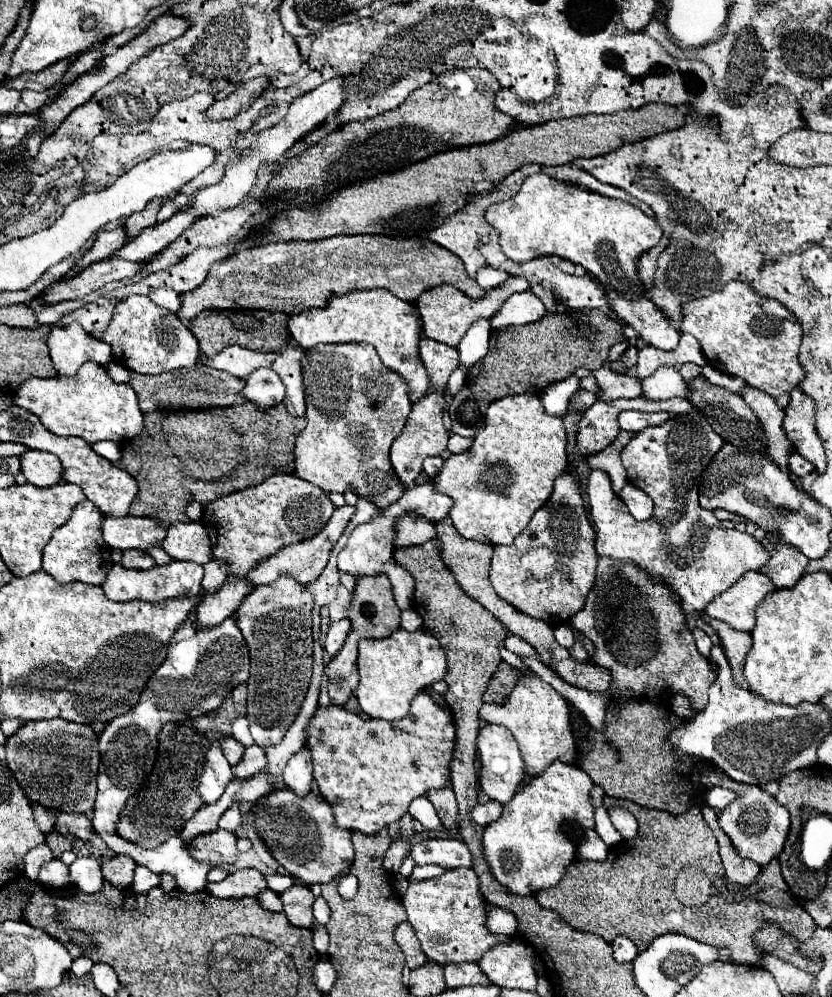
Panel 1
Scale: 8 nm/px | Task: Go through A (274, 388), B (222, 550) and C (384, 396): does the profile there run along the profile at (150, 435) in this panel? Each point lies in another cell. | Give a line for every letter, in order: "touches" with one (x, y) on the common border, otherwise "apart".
A: touches (263, 408)
B: touches (248, 486)
C: touches (295, 443)

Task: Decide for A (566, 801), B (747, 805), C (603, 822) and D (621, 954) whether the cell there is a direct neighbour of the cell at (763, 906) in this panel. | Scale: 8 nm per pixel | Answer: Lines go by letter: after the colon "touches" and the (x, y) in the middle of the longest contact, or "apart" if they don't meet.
A: touches (559, 879)
B: touches (769, 863)
C: touches (616, 844)
D: touches (628, 939)

